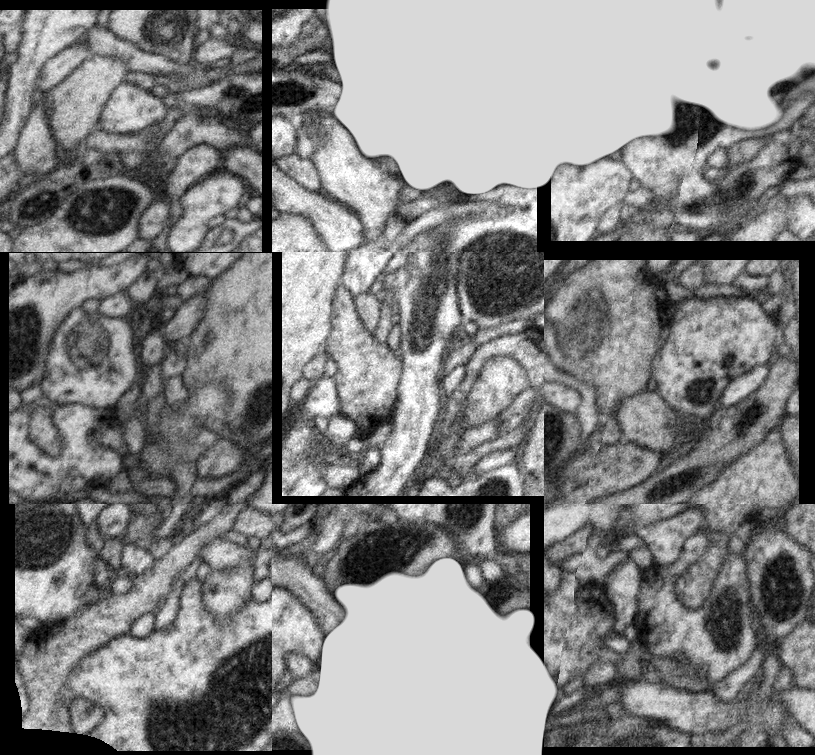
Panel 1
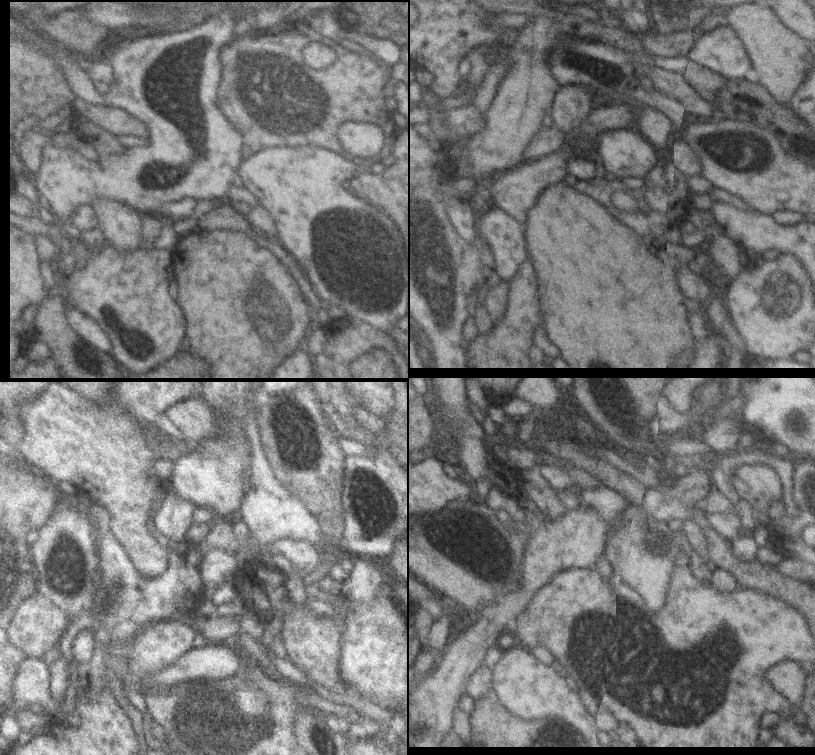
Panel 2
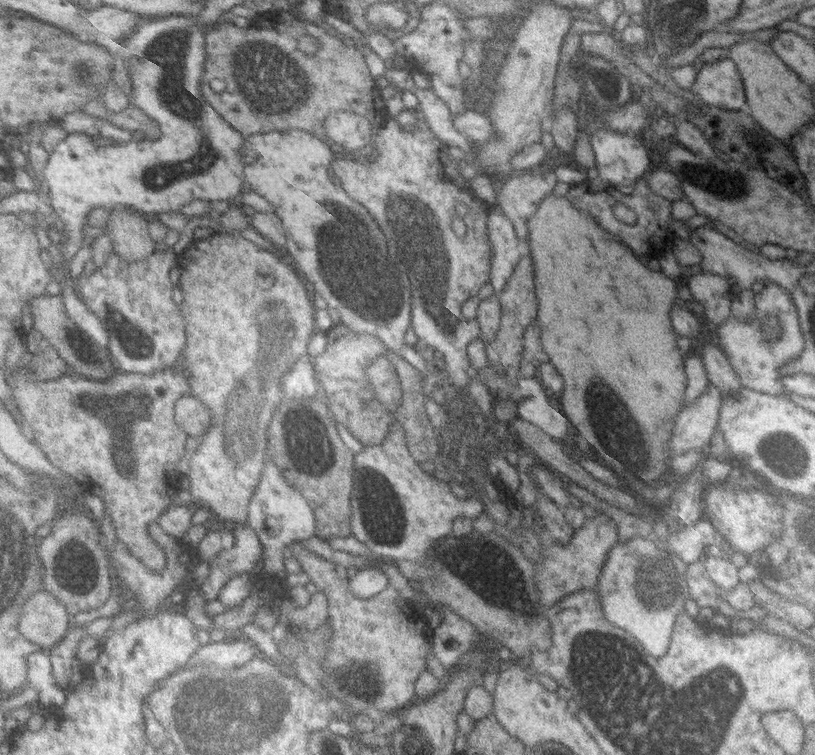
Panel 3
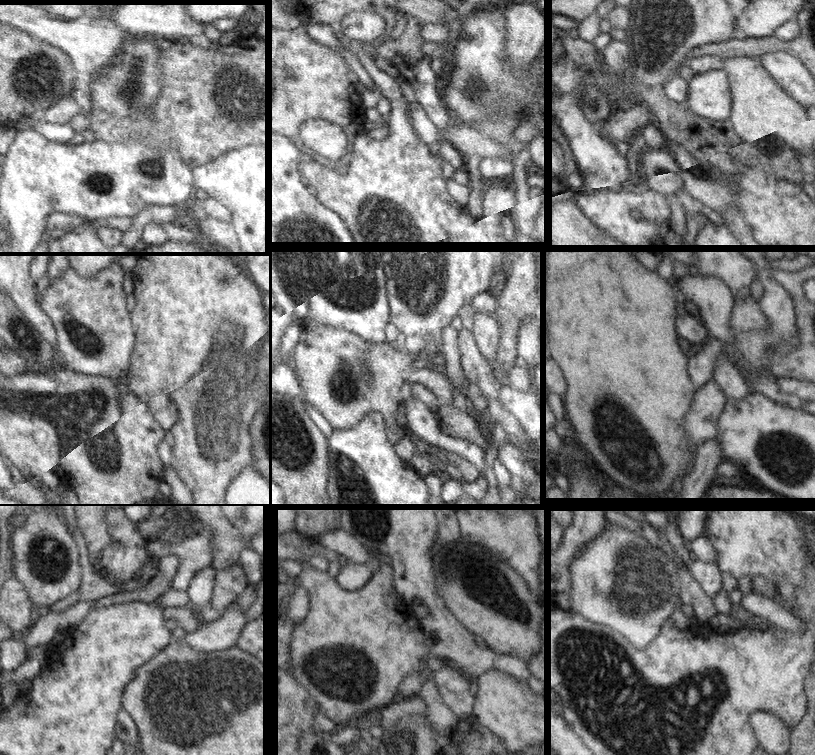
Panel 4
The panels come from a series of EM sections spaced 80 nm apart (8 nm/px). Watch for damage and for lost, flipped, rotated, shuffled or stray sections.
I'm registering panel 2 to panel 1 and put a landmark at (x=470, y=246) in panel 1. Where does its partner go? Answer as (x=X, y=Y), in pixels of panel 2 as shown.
(x=384, y=222)

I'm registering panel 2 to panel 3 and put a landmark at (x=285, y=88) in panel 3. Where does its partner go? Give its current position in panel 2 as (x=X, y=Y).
(x=296, y=100)

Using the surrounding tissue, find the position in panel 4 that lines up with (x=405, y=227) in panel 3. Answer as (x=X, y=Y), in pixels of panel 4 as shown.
(x=379, y=233)

